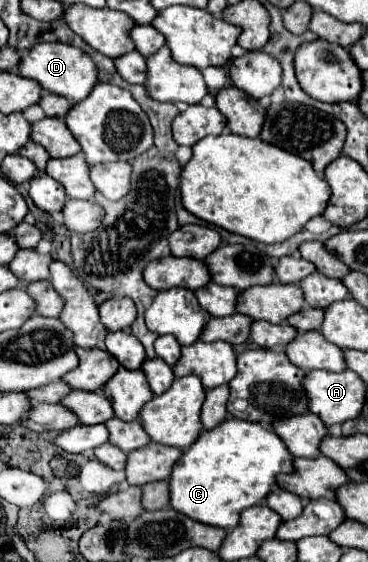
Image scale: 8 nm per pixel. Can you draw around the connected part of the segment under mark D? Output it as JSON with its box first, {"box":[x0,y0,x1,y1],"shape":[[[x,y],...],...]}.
{"box":[20,42,98,104],"shape":[[[58,42],[38,44],[26,56],[22,56],[20,74],[40,82],[44,90],[68,98],[72,104],[82,102],[92,92],[92,86],[98,84],[98,66],[92,62],[92,58],[72,44]]]}

